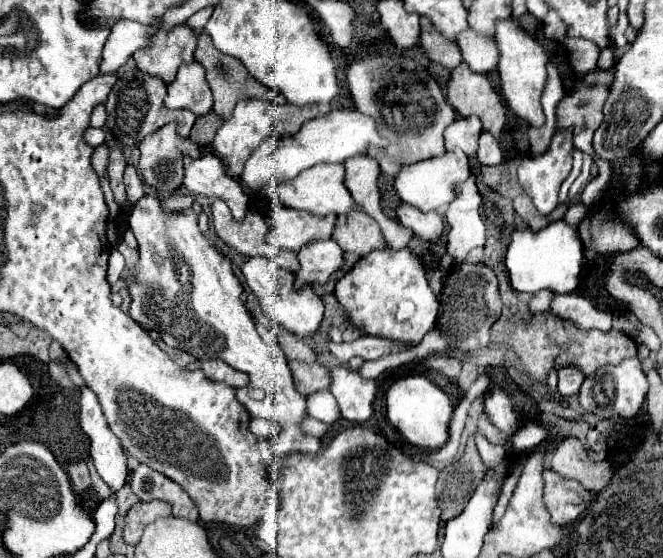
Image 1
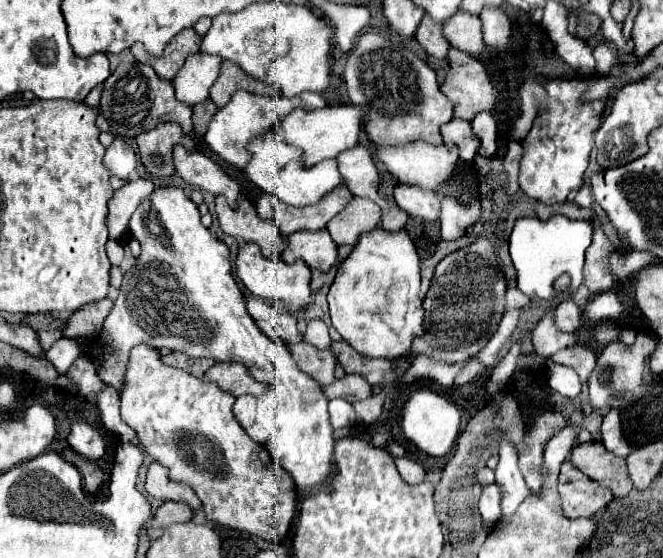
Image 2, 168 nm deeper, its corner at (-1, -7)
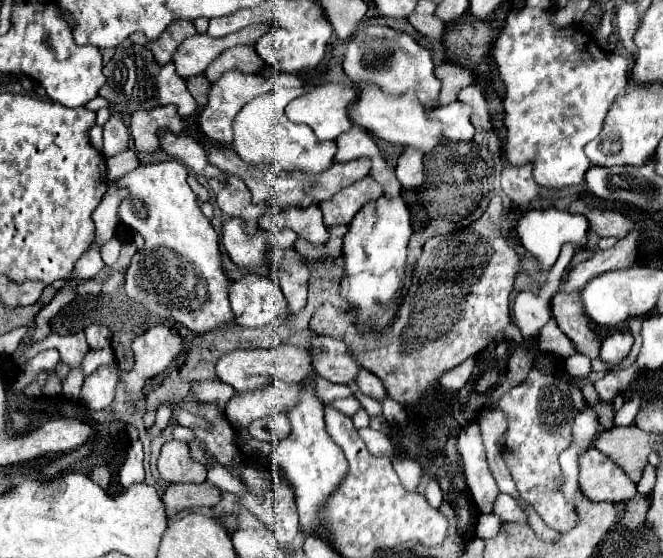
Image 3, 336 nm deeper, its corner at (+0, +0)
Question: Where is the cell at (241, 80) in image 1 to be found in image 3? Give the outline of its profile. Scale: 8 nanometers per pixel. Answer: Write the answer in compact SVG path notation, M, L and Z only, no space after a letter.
M234 46L222 52L204 72L210 82L216 82L224 70L240 70L244 74L256 74L262 68L264 60L256 54L254 46Z

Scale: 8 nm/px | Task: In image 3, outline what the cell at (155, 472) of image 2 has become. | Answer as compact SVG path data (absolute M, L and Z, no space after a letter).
M170 440L162 446L158 458L158 472L166 482L204 482L206 470L200 462L192 460L188 442Z

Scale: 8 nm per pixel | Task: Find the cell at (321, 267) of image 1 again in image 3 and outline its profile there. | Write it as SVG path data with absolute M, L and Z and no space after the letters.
M270 206L268 212L260 218L260 228L292 228L298 236L306 238L312 244L324 244L328 240L328 228L324 226L324 218L318 206L308 206L306 210L300 206Z

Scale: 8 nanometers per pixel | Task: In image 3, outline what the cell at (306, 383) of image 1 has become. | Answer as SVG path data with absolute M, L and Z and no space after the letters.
M366 368L360 370L360 374L358 374L358 378L356 378L356 384L360 386L360 390L362 390L366 396L370 396L370 398L374 398L374 400L382 400L382 398L388 396L384 384L382 384L372 372L368 372Z

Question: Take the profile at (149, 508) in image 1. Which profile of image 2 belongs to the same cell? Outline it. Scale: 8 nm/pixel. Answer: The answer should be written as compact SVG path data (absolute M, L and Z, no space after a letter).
M165 501L157 513L153 515L149 529L147 529L147 537L155 539L155 531L165 529L171 523L183 523L189 521L193 517L193 511L189 509L189 505L181 505L181 503L173 503L173 501Z

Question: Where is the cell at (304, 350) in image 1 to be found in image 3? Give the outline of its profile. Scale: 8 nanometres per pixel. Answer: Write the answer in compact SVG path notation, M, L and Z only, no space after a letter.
M318 336L312 342L312 364L318 376L336 382L348 384L356 380L360 364L354 360L352 352L348 354L348 346L342 340L330 336Z

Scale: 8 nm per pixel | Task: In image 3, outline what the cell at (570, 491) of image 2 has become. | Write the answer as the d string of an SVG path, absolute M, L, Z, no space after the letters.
M592 448L580 458L580 486L588 498L598 502L626 502L638 492L636 482L610 456Z

